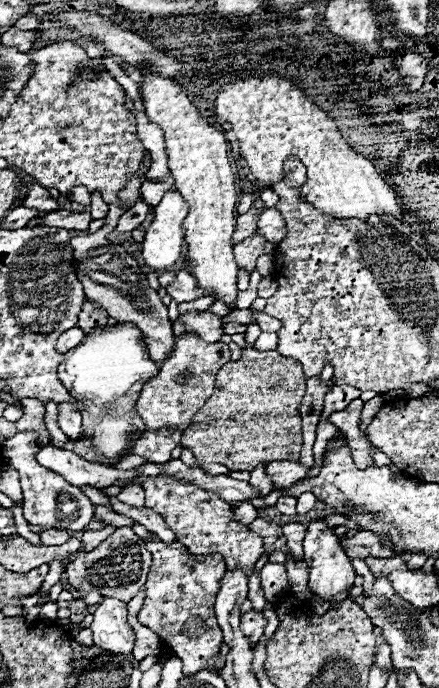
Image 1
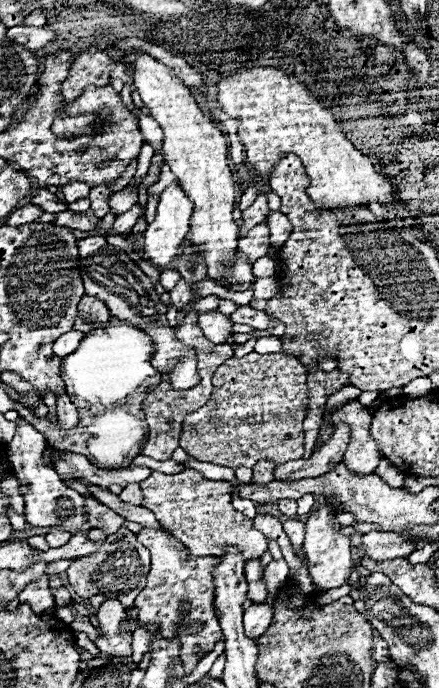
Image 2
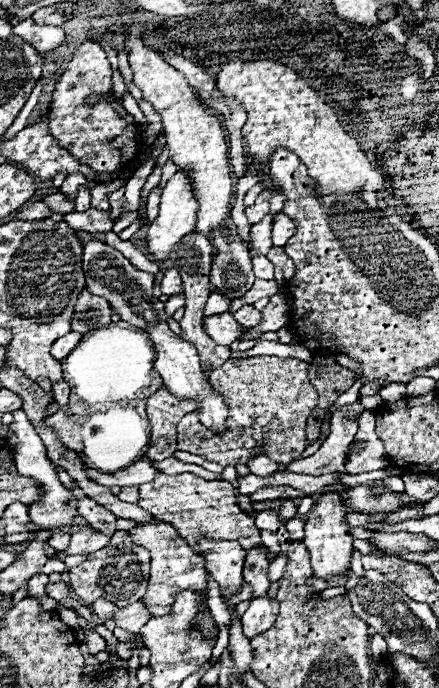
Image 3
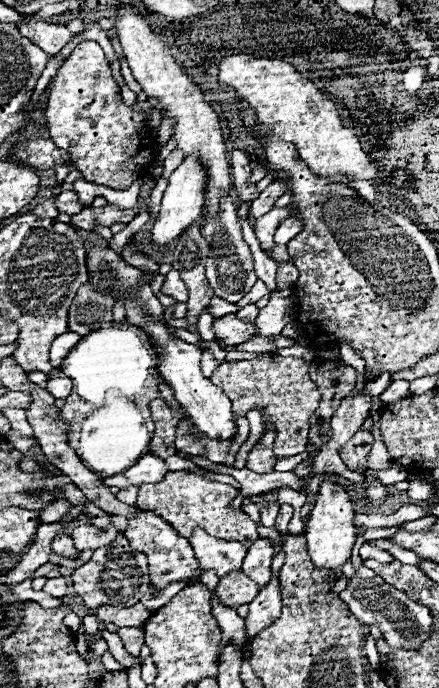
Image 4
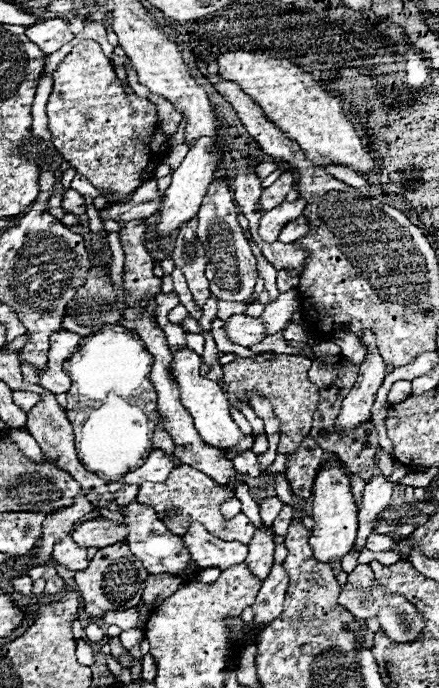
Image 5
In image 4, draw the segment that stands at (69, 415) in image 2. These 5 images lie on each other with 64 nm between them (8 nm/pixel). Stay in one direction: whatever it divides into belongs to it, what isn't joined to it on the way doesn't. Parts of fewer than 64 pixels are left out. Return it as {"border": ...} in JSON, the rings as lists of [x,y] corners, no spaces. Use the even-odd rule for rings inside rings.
{"border":[[[48,376],[48,384],[46,390],[56,396],[56,398],[68,398],[72,388],[72,380],[66,376]]]}

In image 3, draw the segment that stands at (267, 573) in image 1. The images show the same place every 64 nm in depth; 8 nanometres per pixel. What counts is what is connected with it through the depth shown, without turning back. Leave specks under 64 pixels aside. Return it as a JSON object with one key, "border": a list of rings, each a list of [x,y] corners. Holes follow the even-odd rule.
{"border":[[[280,554],[280,556],[276,556],[276,558],[270,562],[270,570],[268,570],[268,578],[270,578],[270,582],[276,582],[276,580],[282,578],[286,560],[288,560],[286,554]]]}

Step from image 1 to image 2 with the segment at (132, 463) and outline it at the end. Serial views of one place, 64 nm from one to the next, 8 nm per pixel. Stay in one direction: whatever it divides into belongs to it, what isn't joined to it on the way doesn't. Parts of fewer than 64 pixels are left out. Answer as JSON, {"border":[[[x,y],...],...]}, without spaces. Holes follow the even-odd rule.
{"border":[[[139,454],[137,457],[135,457],[129,467],[141,465],[144,465],[153,471],[160,471],[165,474],[176,474],[187,468],[185,465],[175,462],[173,459],[156,461],[147,456],[143,456],[142,454]]]}

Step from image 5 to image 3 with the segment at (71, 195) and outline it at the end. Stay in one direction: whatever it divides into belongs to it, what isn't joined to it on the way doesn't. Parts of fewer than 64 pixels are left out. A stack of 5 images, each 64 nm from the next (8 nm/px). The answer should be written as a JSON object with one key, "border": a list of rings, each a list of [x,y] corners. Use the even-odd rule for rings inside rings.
{"border":[[[58,192],[58,194],[52,194],[52,196],[46,196],[44,202],[54,210],[54,212],[60,212],[60,214],[70,214],[74,212],[74,200],[68,200],[66,194]]]}

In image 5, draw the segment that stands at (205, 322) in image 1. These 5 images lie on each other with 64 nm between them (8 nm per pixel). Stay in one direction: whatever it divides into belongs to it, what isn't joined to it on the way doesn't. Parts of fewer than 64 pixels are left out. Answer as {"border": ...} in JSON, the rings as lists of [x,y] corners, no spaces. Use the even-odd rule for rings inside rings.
{"border":[[[236,314],[226,322],[226,334],[234,344],[250,348],[266,338],[266,328],[260,318]]]}

